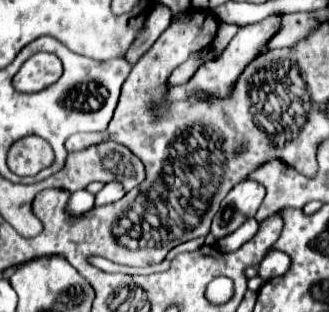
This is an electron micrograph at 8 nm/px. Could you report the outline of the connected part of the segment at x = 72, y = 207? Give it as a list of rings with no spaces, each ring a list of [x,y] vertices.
[[[79,190],[79,192],[71,192],[65,210],[67,214],[75,216],[75,214],[85,214],[91,208],[93,208],[93,194],[89,194],[87,190]]]

